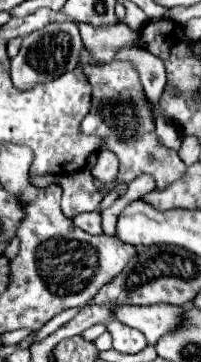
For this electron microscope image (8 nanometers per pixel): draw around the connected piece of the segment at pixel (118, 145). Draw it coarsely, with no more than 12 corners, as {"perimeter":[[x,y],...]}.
{"perimeter":[[133,64],[87,74],[91,110],[81,132],[119,158],[115,190],[139,174],[165,190],[185,162],[155,134]]}

